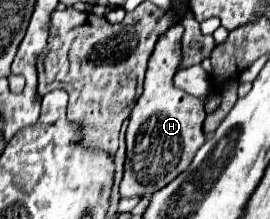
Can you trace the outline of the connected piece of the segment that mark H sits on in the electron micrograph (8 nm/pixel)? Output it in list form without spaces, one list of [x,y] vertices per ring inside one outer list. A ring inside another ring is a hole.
[[[172,25],[156,43],[148,61],[144,91],[136,101],[130,123],[126,129],[126,163],[124,177],[120,181],[120,197],[144,197],[154,195],[176,179],[192,163],[196,151],[206,141],[202,121],[206,117],[204,101],[176,89],[172,77],[180,67],[180,37],[184,25]]]

